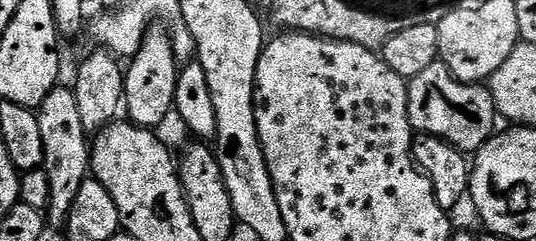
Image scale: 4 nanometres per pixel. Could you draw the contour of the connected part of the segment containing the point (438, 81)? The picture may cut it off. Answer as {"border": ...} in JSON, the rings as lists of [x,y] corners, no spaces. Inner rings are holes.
{"border":[[[434,63],[427,67],[427,71],[419,71],[408,82],[409,92],[409,122],[413,124],[417,133],[430,133],[439,139],[443,139],[448,145],[454,145],[466,155],[476,154],[477,150],[493,136],[495,126],[493,120],[498,120],[499,114],[493,104],[493,94],[488,88],[477,83],[459,81],[453,76],[453,72],[443,63]]]}

